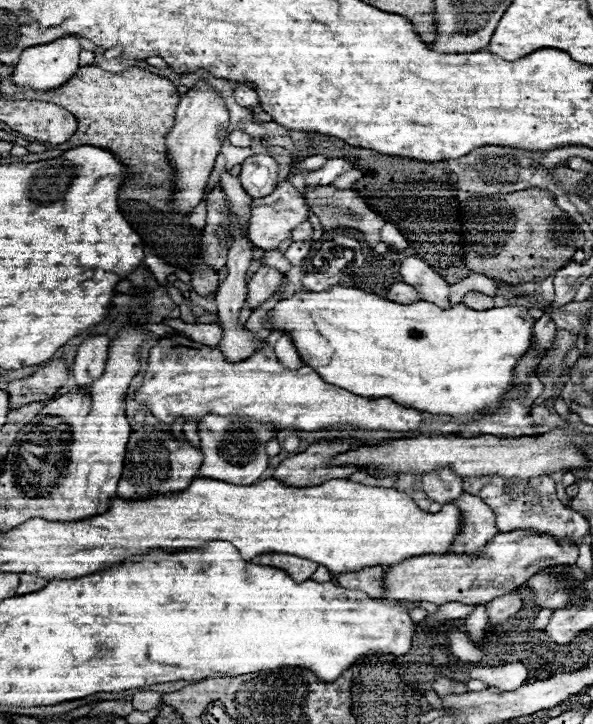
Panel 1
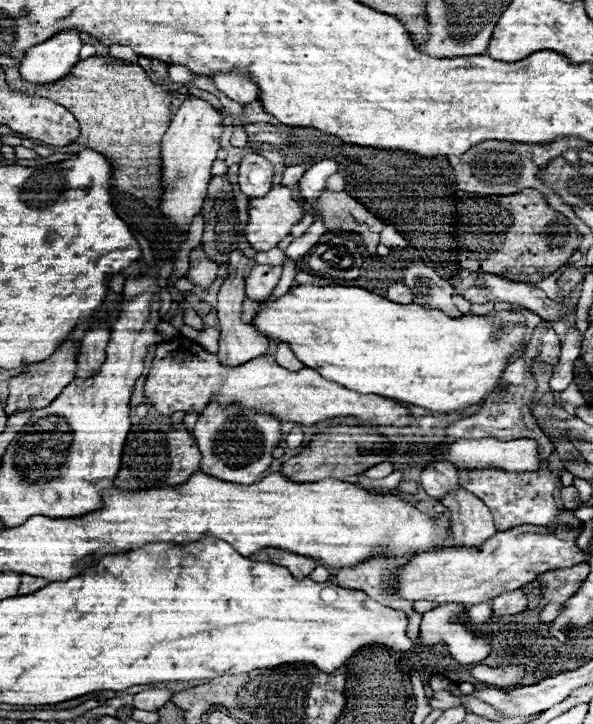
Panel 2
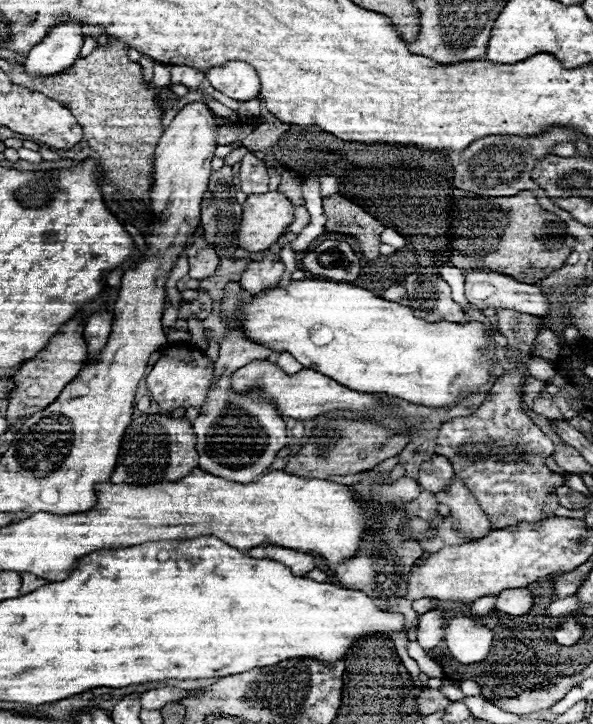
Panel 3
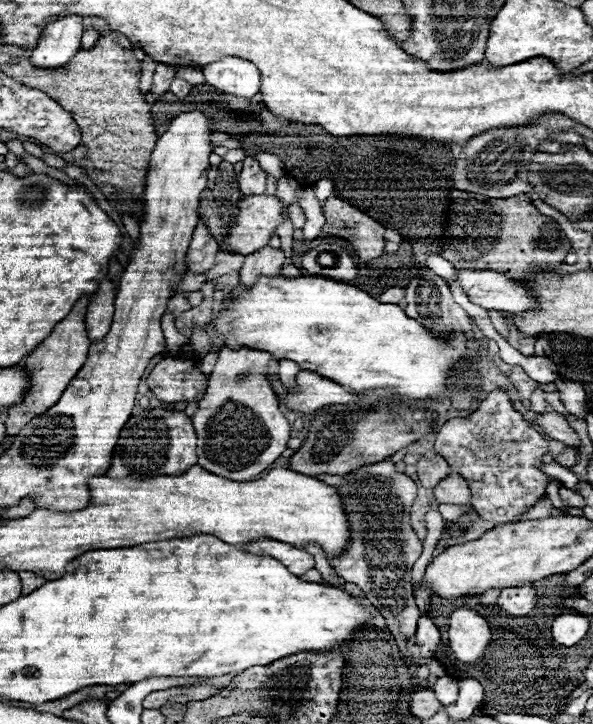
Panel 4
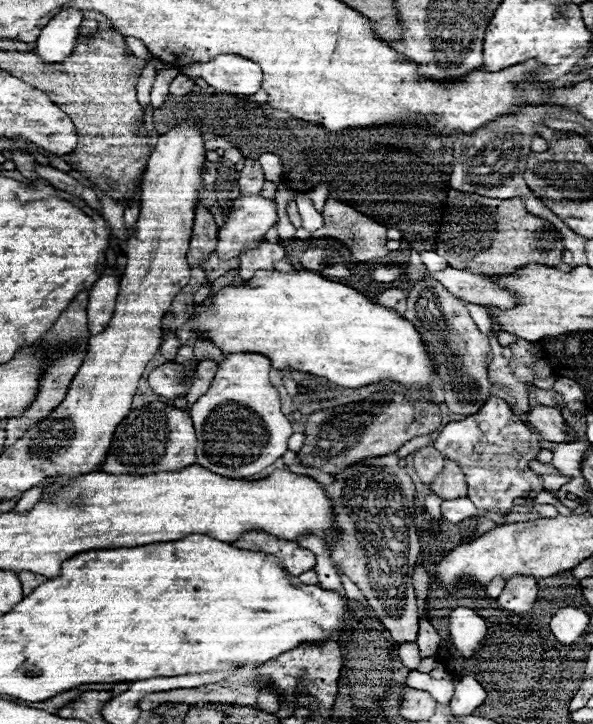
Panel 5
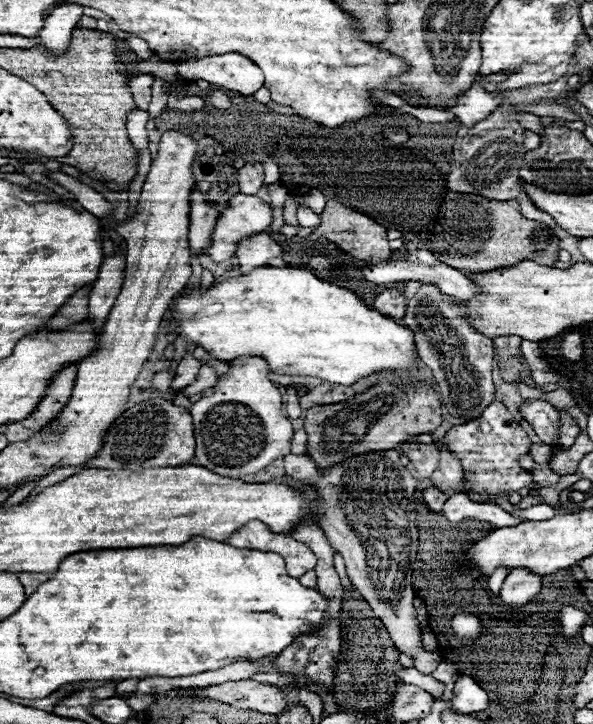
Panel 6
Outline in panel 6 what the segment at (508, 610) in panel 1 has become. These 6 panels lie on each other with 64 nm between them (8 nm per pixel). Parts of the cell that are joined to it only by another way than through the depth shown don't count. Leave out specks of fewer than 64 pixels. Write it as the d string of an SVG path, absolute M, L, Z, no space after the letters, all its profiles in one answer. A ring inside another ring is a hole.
M514 568L502 584L500 598L510 606L524 606L530 602L530 598L534 598L540 592L540 588L540 574L534 574L528 568Z

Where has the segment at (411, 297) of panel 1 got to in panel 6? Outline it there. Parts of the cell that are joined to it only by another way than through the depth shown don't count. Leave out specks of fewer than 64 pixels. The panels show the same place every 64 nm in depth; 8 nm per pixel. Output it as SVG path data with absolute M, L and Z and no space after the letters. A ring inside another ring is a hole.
M396 288L392 290L384 290L376 296L372 308L376 308L376 312L384 312L384 316L392 316L394 320L400 320L404 316L404 294Z

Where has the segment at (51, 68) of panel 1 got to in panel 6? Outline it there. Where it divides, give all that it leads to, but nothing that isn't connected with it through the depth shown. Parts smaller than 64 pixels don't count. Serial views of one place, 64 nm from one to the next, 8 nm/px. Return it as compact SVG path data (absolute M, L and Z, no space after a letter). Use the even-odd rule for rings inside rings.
M60 4L46 16L44 28L40 30L40 38L48 52L62 54L68 48L72 30L78 26L80 16L82 8L78 4Z

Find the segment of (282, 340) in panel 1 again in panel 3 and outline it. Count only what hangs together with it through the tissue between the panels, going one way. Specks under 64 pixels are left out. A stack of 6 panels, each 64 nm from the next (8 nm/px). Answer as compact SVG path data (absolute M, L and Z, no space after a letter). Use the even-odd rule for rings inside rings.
M280 354L278 356L278 366L286 372L286 374L296 374L296 372L300 372L302 370L302 364L300 362L296 362L290 354Z

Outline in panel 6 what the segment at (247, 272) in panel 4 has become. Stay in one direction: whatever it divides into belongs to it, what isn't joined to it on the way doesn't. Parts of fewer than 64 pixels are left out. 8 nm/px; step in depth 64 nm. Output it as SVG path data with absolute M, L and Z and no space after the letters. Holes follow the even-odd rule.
M262 232L260 236L248 236L248 240L240 240L236 250L242 272L250 272L252 268L266 266L270 258L280 254L282 254L282 248L272 240L268 232Z

